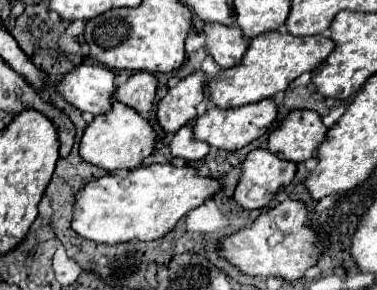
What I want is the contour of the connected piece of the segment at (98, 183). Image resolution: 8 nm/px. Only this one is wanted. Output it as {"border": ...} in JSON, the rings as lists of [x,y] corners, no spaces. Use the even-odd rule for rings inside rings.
{"border":[[[151,164],[143,168],[129,170],[127,176],[101,176],[87,182],[73,204],[71,228],[93,242],[119,244],[129,240],[157,240],[168,234],[189,210],[201,206],[205,198],[219,190],[217,180],[197,176],[191,166],[169,166]],[[167,202],[177,202],[167,208]]]}

